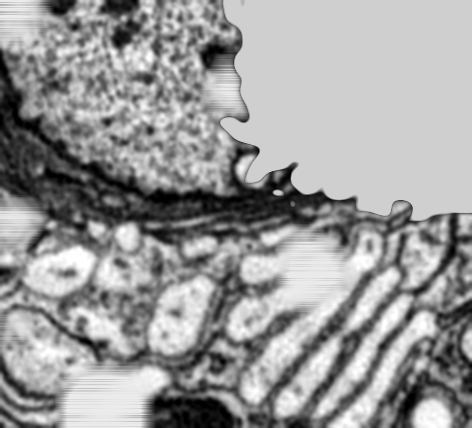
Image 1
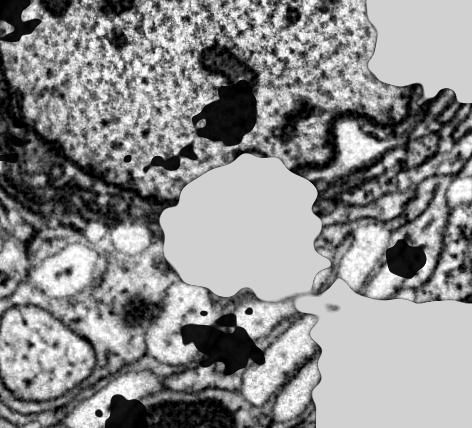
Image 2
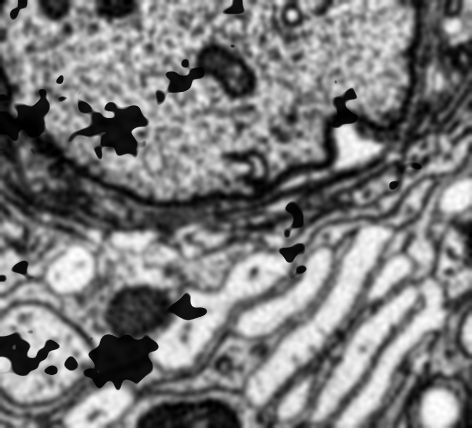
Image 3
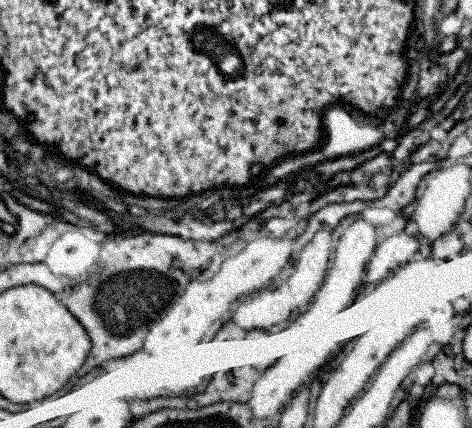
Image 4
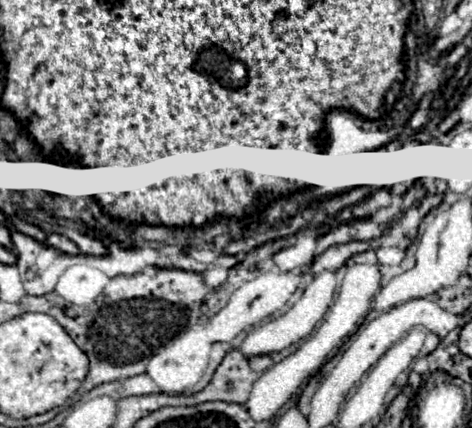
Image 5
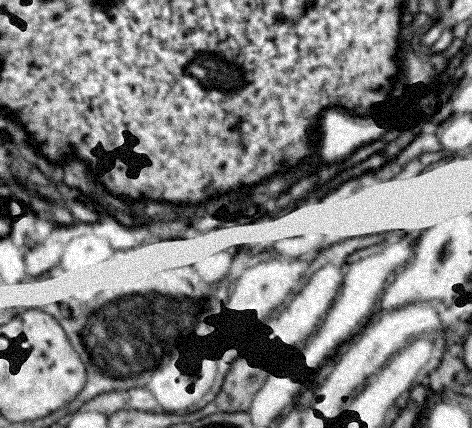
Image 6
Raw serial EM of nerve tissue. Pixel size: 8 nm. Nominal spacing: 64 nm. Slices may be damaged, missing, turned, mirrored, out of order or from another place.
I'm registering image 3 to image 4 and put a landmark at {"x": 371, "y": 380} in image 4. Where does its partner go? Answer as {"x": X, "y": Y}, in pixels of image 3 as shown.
{"x": 368, "y": 369}

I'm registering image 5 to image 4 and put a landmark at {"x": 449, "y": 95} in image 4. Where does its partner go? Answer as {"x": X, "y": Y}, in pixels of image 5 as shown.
{"x": 452, "y": 93}

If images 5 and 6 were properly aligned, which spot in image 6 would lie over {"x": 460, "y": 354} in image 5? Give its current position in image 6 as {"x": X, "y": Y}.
{"x": 464, "y": 371}

